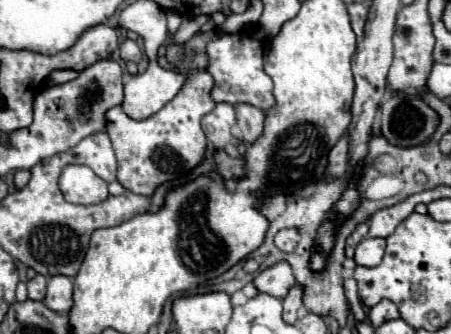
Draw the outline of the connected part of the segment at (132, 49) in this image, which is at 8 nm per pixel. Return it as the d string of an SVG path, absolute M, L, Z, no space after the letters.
M126 39L126 41L120 45L120 57L122 57L124 61L140 63L140 59L142 59L142 49L138 47L138 43L136 43L136 41Z

